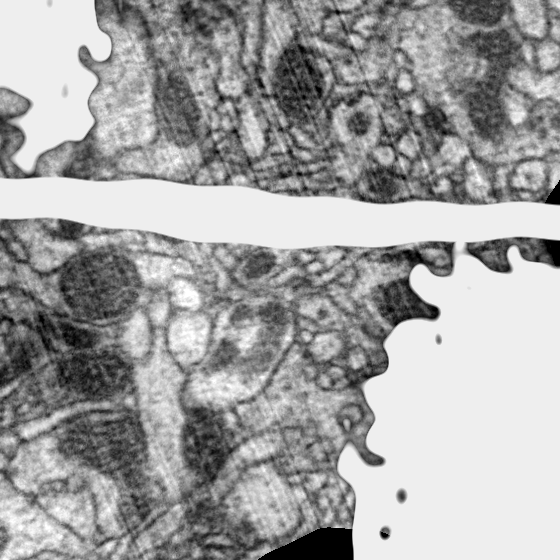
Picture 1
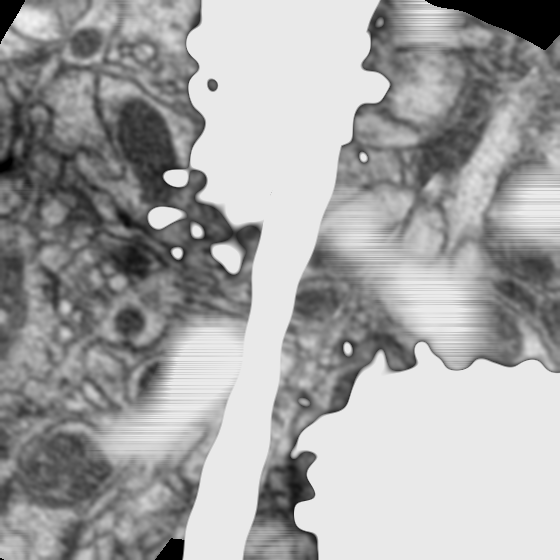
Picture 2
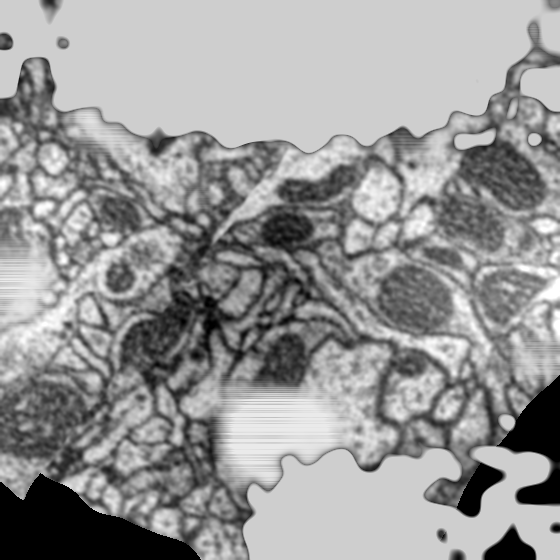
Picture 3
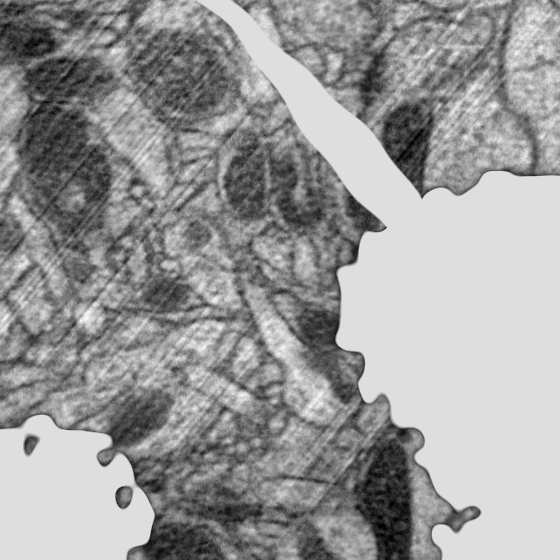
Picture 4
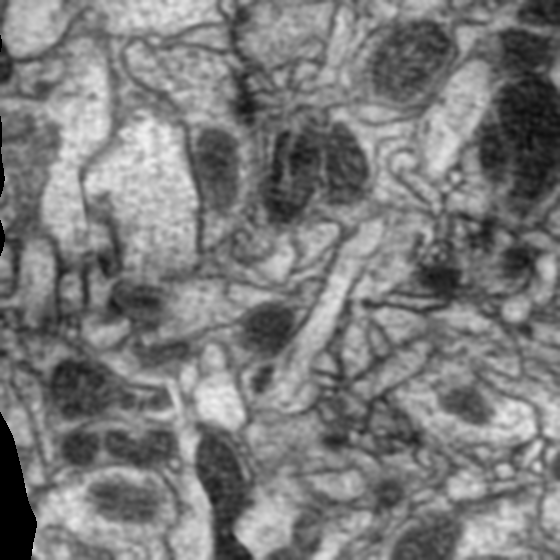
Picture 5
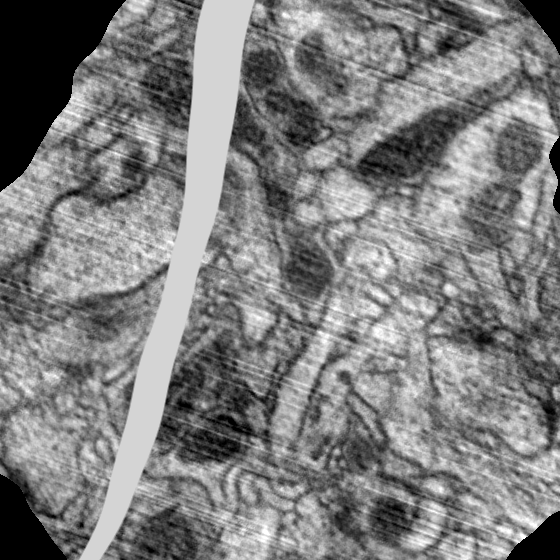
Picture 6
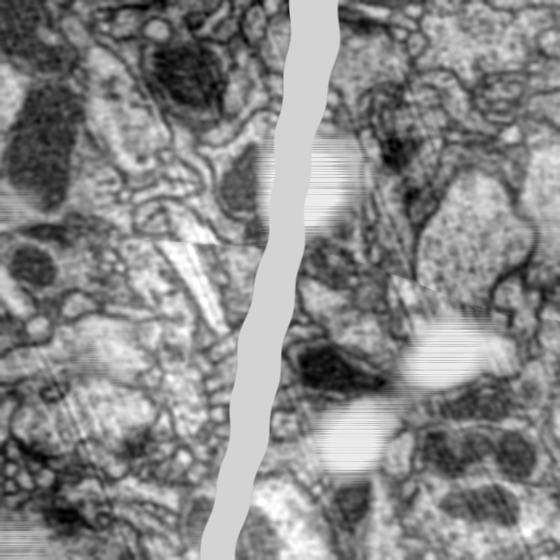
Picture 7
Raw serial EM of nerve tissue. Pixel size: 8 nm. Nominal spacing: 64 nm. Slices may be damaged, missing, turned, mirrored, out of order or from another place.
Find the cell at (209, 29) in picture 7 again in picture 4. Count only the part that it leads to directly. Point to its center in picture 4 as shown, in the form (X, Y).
(217, 25)

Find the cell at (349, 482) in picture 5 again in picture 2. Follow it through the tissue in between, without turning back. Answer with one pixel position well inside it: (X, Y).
(373, 127)

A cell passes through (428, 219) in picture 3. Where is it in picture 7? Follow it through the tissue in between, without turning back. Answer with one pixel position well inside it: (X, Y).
(394, 459)

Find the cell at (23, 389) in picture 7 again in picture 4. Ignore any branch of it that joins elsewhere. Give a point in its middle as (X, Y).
(152, 421)

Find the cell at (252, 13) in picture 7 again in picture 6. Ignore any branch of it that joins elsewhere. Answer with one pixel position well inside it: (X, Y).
(70, 521)

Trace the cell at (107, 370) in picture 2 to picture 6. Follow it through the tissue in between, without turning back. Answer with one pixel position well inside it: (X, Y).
(294, 491)

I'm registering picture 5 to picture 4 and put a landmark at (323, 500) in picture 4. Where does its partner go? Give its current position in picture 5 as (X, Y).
(287, 495)

